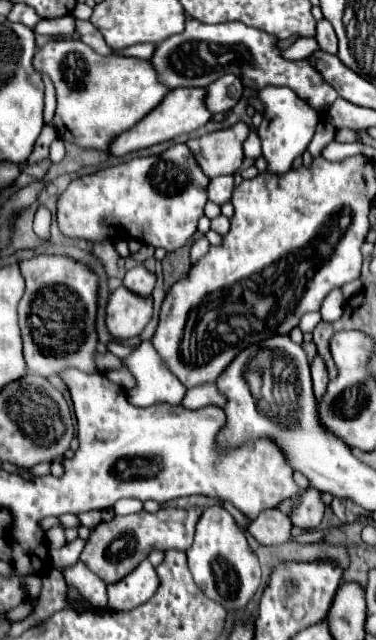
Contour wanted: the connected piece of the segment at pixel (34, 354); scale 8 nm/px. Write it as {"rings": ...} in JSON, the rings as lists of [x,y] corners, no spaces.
{"rings":[[[40,255],[20,261],[20,271],[26,279],[26,291],[18,305],[22,343],[24,343],[24,359],[28,365],[28,373],[34,375],[60,375],[64,369],[80,369],[86,373],[98,373],[96,367],[96,311],[98,311],[98,275],[78,259],[66,255]]]}

